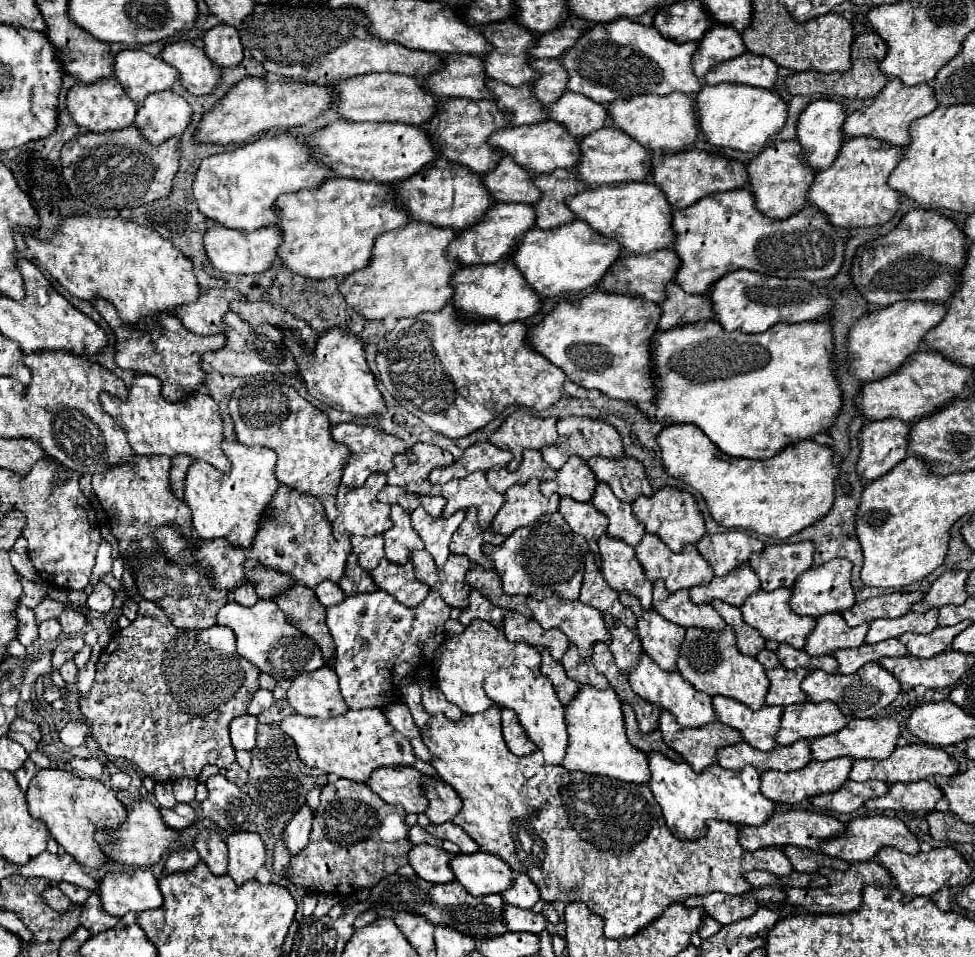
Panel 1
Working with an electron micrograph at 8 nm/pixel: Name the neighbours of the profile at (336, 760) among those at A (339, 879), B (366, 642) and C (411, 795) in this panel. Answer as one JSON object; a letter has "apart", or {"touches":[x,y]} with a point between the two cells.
{"A":{"touches":[353,780]},"B":{"touches":[366,708]},"C":{"touches":[386,766]}}

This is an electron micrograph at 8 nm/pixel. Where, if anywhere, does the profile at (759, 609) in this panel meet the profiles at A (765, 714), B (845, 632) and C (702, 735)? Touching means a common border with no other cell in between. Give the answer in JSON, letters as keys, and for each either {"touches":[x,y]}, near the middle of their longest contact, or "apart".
{"A":"apart","B":{"touches":[810,634]},"C":"apart"}

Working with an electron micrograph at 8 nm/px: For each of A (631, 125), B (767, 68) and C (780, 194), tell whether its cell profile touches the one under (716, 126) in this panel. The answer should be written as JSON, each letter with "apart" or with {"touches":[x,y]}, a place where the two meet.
{"A":{"touches":[695,116]},"B":{"touches":[737,83]},"C":{"touches":[763,148]}}

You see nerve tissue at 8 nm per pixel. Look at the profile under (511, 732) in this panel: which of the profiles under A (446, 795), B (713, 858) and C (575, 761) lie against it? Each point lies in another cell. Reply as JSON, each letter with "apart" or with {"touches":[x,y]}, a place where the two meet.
{"A":"apart","B":{"touches":[505,741]},"C":"apart"}

